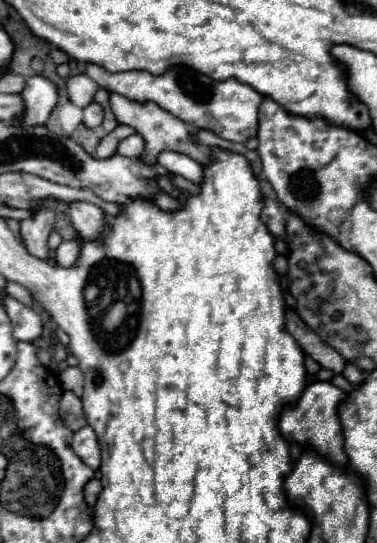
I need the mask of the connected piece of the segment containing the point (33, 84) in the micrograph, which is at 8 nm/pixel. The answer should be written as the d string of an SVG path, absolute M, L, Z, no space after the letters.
M34 75L26 81L20 97L24 101L24 117L20 117L18 123L24 127L36 127L48 121L48 115L58 101L58 91L50 79Z

